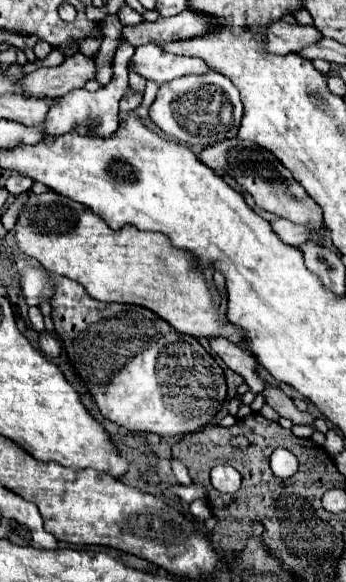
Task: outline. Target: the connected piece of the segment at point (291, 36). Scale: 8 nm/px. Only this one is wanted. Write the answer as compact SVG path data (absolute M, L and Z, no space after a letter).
M285 21L269 23L263 33L265 51L277 53L277 55L295 53L301 47L311 45L317 39L321 39L321 35L313 25L299 25L299 23L289 25Z

